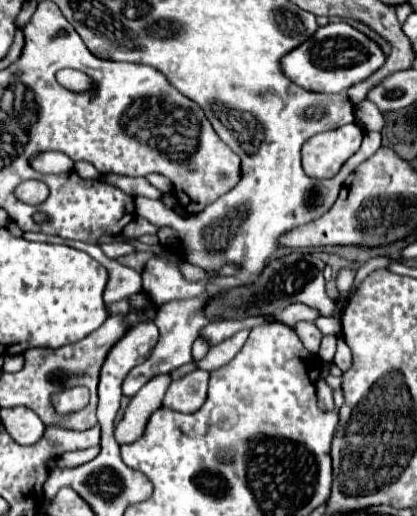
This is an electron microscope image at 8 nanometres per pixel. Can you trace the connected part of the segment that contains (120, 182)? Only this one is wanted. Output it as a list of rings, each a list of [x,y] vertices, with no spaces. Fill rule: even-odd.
[[[107,174],[105,181],[131,196],[146,196],[154,199],[161,199],[162,192],[152,186],[145,178],[127,177],[117,174]]]

